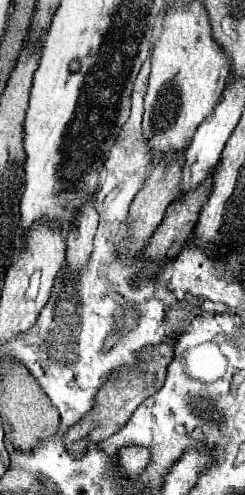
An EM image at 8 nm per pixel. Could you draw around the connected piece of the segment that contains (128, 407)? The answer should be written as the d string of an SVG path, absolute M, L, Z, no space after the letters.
M165 342L161 346L153 346L153 348L145 348L143 356L141 356L141 364L135 370L123 370L119 376L111 378L99 392L97 396L97 404L95 408L79 422L75 424L63 438L63 446L75 454L79 454L81 450L85 450L91 442L101 442L105 438L109 438L111 434L119 432L131 418L131 414L135 412L135 408L149 396L153 396L165 382L165 370L167 364L173 358L173 344Z

